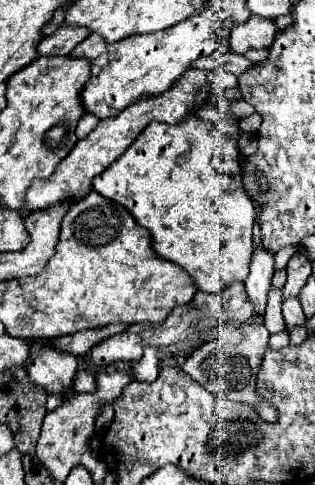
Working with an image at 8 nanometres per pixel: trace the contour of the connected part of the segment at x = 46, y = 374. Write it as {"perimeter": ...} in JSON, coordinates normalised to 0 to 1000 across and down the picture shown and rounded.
{"perimeter":[[[117,701],[86,767],[105,788],[149,804],[149,812],[187,816],[200,829],[219,829],[219,821],[238,816],[232,788],[244,775],[244,734],[175,722]]]}

